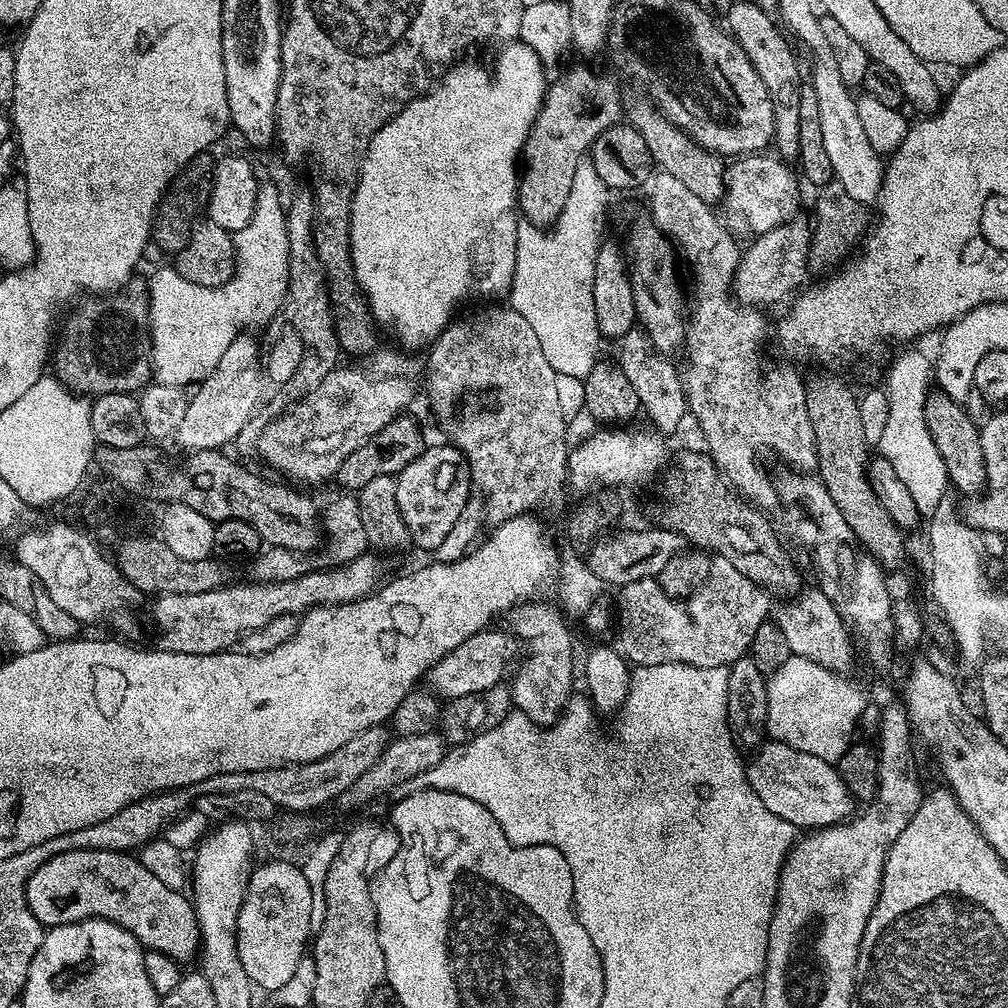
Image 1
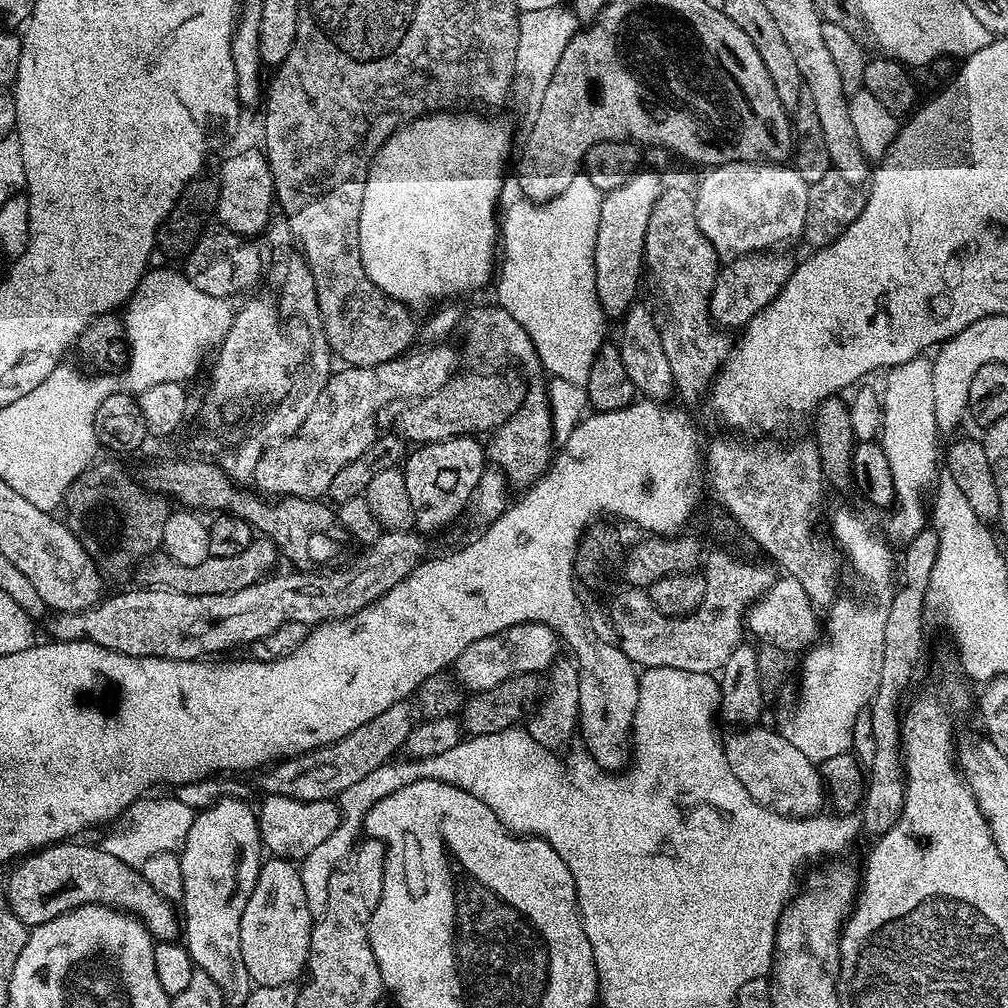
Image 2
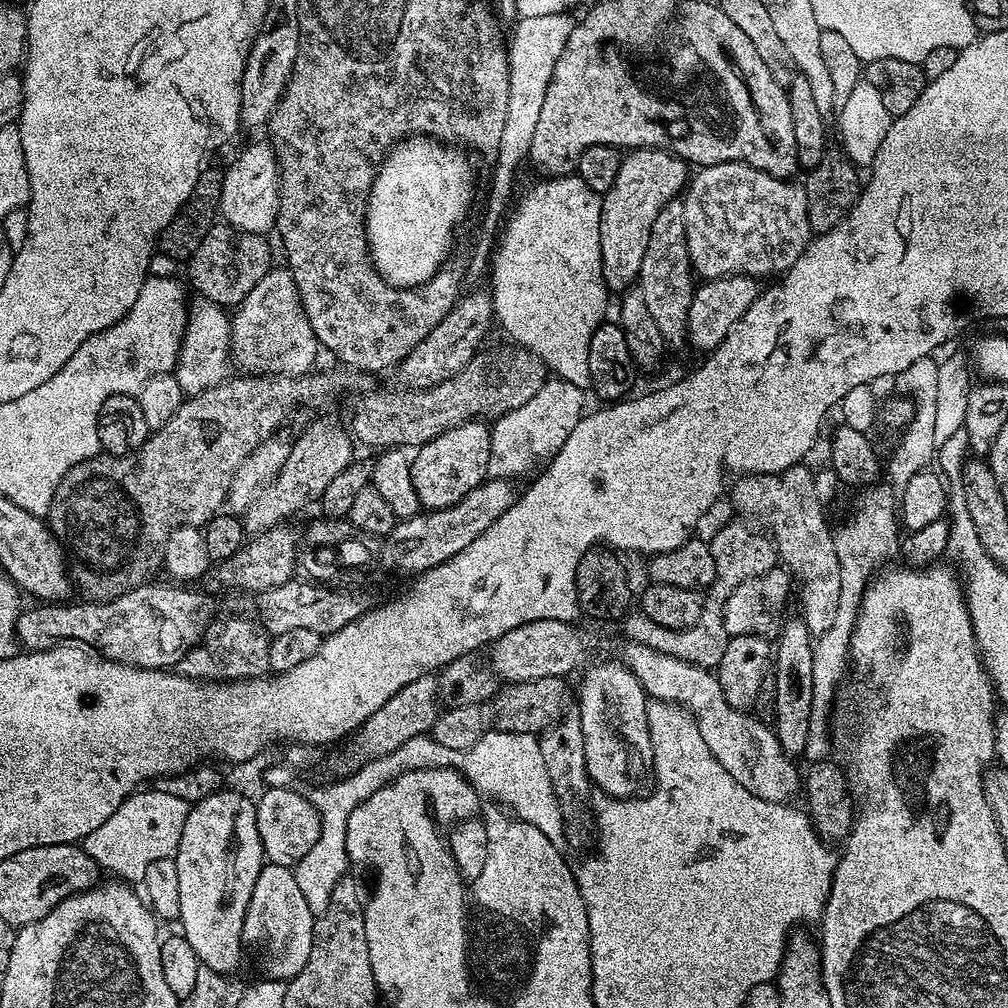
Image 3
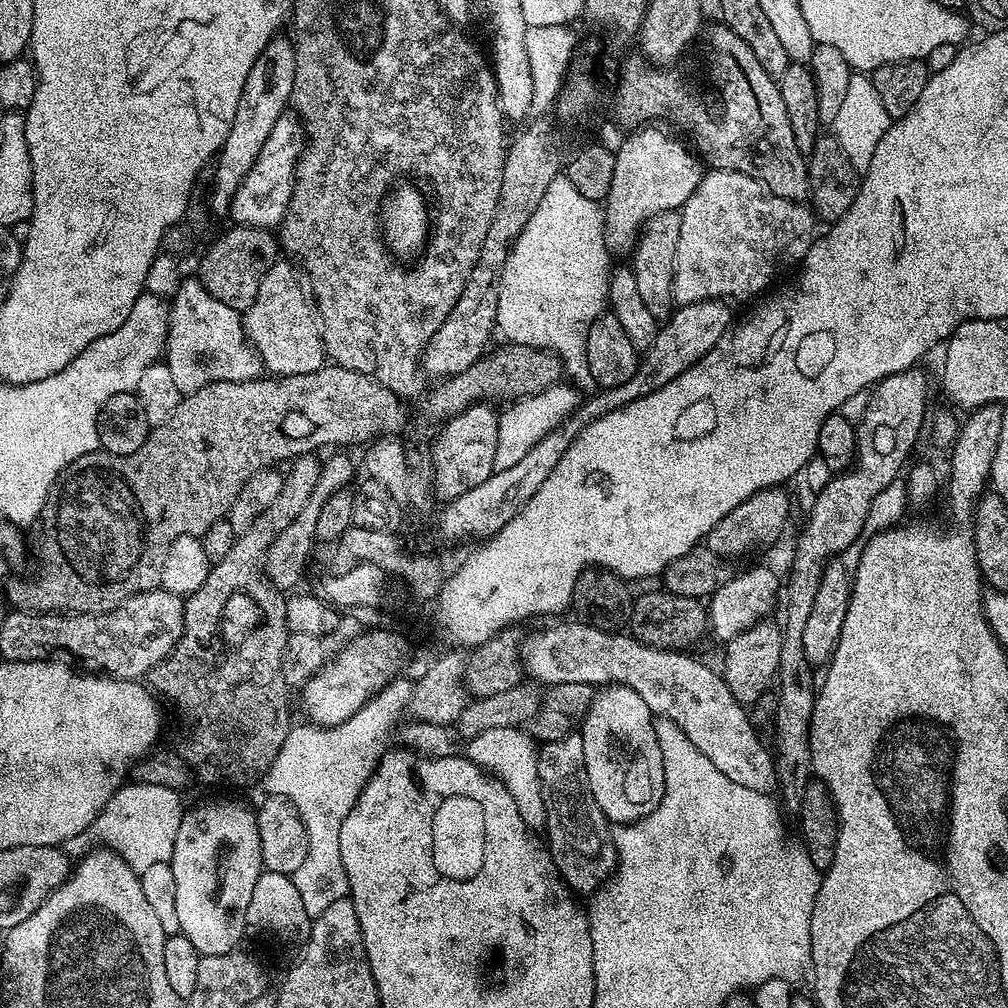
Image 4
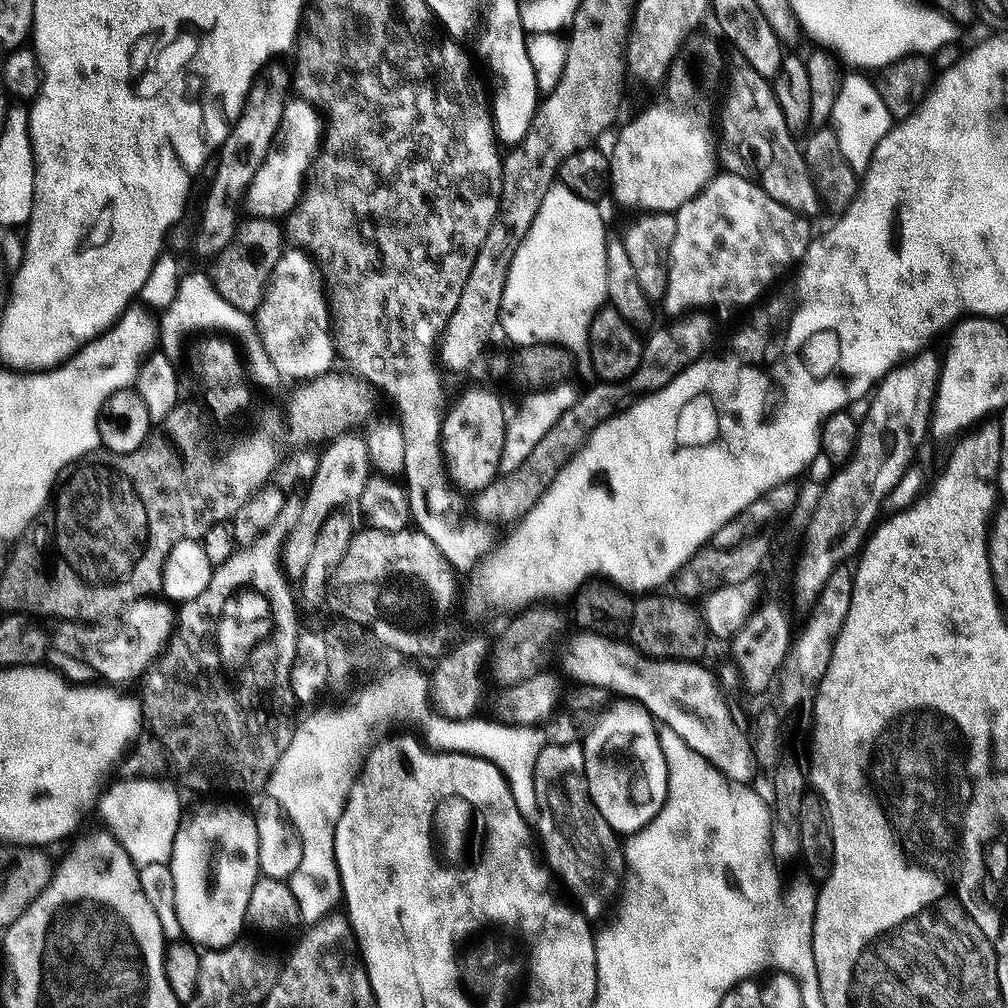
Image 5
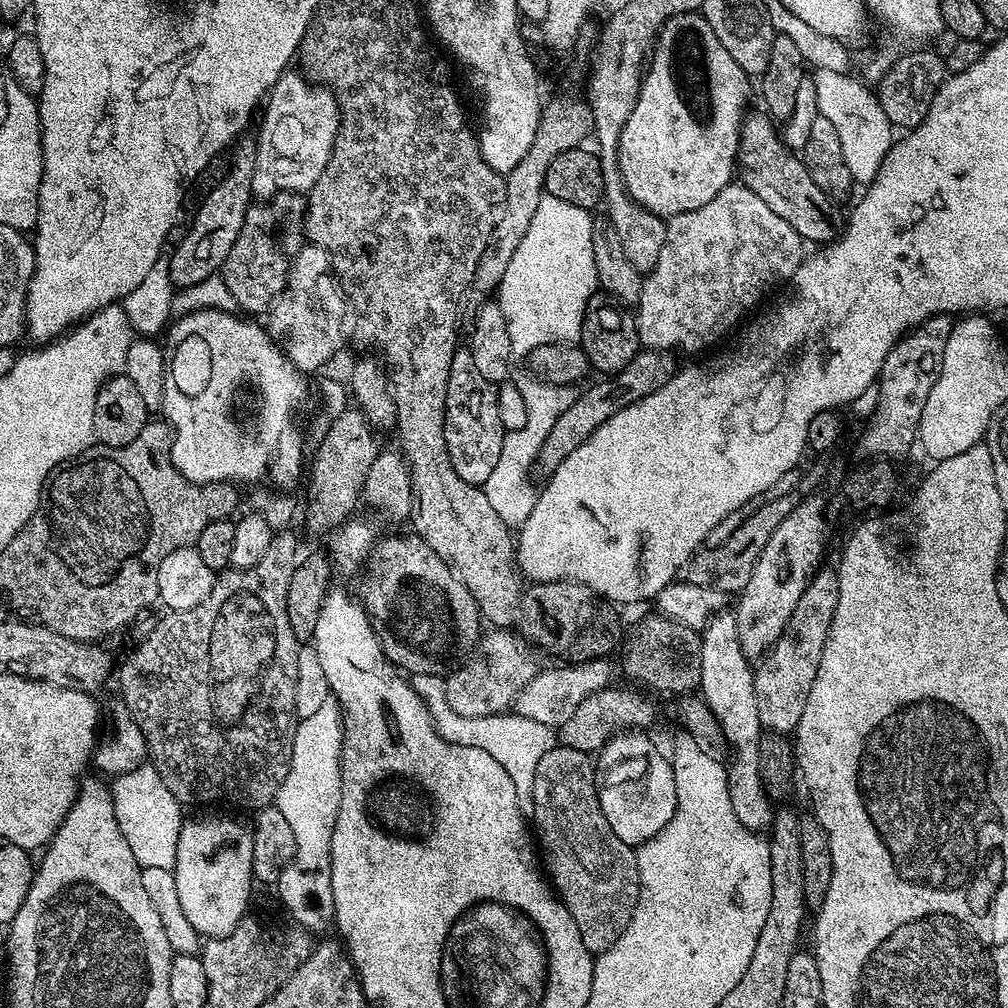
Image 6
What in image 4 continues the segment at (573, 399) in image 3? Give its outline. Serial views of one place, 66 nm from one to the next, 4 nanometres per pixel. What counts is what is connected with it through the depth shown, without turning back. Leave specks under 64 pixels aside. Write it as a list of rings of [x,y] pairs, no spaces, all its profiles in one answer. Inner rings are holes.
[[[561,382],[542,390],[542,394],[534,394],[530,398],[522,398],[509,403],[505,412],[499,413],[498,422],[498,446],[494,450],[493,472],[510,470],[510,466],[515,466],[517,462],[522,462],[534,446],[551,432],[560,427],[576,411],[578,407],[578,392],[572,384]]]

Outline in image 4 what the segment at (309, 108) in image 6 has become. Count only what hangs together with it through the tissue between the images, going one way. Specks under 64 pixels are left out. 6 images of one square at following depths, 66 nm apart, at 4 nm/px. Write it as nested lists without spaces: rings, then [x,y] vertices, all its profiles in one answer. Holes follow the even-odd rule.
[[[291,115],[281,118],[274,130],[270,130],[270,138],[266,138],[266,146],[258,153],[258,160],[250,166],[250,172],[242,178],[238,190],[232,195],[230,216],[237,225],[246,228],[279,229],[280,223],[288,213],[288,203],[292,197],[292,183],[296,180],[296,162],[302,151],[302,128]]]

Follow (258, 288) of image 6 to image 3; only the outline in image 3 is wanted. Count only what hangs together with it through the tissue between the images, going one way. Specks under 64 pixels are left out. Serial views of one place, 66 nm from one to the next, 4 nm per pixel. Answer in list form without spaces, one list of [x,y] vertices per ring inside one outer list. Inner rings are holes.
[[[223,222],[212,225],[212,229],[202,238],[198,250],[186,261],[188,268],[187,283],[203,299],[221,306],[235,306],[240,304],[262,282],[262,278],[273,267],[272,248],[267,239],[258,234],[243,232]]]

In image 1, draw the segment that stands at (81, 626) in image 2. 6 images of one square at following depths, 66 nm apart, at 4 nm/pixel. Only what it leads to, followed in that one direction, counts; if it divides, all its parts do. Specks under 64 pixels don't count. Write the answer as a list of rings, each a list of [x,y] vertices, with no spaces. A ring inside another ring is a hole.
[[[366,551],[348,564],[325,567],[325,572],[306,570],[298,578],[290,578],[290,582],[229,583],[218,590],[206,590],[206,594],[156,596],[152,620],[160,627],[159,647],[165,652],[182,654],[226,652],[239,645],[247,632],[258,630],[279,616],[303,614],[319,604],[349,604],[366,598],[380,587],[380,575],[384,572],[379,558],[372,555]]]

